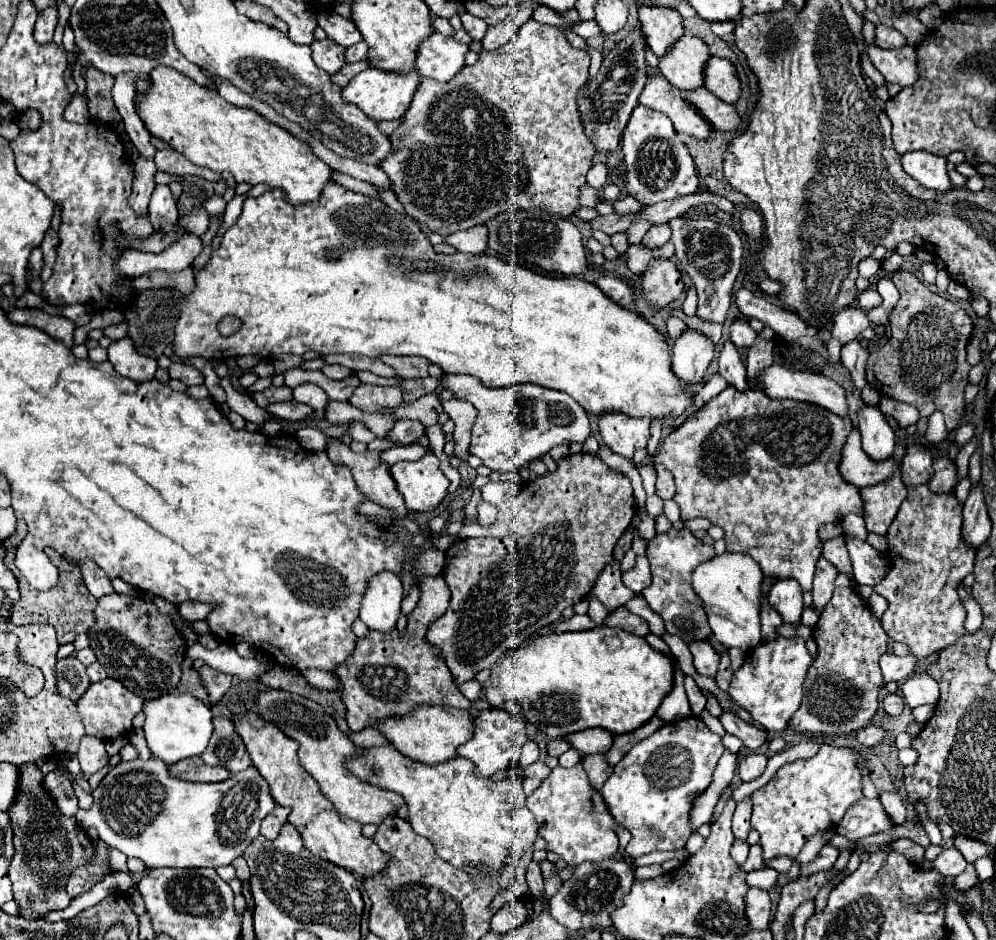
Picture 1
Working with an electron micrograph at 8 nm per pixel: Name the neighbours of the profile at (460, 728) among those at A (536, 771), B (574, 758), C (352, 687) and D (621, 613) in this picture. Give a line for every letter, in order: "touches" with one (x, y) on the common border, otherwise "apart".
A: apart
B: apart
C: touches (422, 705)
D: apart

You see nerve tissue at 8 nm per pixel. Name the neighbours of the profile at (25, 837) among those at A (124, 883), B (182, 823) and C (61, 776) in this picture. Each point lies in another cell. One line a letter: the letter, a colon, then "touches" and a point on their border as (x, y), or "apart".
A: touches (57, 909)
B: touches (77, 823)
C: touches (52, 799)

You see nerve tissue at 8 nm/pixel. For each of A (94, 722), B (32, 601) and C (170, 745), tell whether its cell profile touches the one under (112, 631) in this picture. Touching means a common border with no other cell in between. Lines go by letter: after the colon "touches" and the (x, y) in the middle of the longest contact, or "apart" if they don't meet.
A: touches (127, 688)
B: touches (93, 615)
C: touches (161, 695)

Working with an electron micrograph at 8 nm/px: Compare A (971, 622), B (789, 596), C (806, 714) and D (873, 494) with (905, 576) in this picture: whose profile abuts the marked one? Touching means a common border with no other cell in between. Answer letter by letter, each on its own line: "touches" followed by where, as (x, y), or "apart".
A: touches (963, 607)
B: apart
C: touches (884, 630)
D: touches (897, 510)

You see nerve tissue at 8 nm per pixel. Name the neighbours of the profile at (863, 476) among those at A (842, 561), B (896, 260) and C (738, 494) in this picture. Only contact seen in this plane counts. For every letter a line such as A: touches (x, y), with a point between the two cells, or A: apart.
A: apart
B: apart
C: touches (840, 461)

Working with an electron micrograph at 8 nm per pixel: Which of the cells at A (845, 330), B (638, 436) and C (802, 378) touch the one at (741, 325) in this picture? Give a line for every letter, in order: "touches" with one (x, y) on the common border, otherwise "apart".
A: apart
B: apart
C: apart

